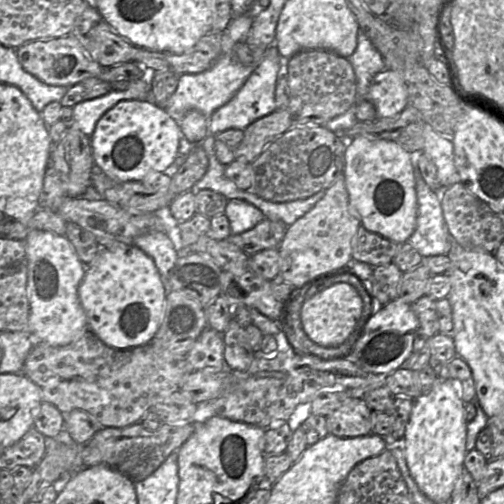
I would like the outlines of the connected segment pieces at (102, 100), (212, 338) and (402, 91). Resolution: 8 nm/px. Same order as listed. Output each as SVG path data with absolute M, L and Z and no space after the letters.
M128 87L126 90L112 89L105 95L82 101L73 108L74 125L84 134L91 137L99 119L114 105L122 100L152 100L152 89L138 90Z
M206 328L189 351L187 362L193 370L225 369L223 333Z
M385 69L372 80L367 99L371 101L378 119L397 117L408 105L408 93L399 72Z

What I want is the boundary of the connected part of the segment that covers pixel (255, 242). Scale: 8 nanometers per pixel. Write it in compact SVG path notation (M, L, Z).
M264 218L252 229L241 234L231 233L226 240L251 256L264 249L278 249L287 227L282 221Z

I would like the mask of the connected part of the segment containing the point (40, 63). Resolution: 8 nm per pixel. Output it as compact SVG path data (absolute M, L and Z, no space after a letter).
M72 35L44 37L16 48L17 58L22 67L50 85L71 87L81 81L96 77L102 80L105 67L93 60L87 50Z

